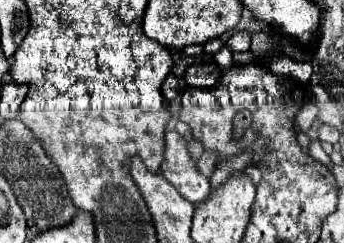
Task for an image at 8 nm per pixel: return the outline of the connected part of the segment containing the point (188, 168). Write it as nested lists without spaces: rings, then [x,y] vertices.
[[[174,130],[166,132],[166,146],[160,174],[192,204],[200,204],[210,194],[208,178],[204,178],[196,170],[196,164],[192,162],[186,150],[186,140]]]

